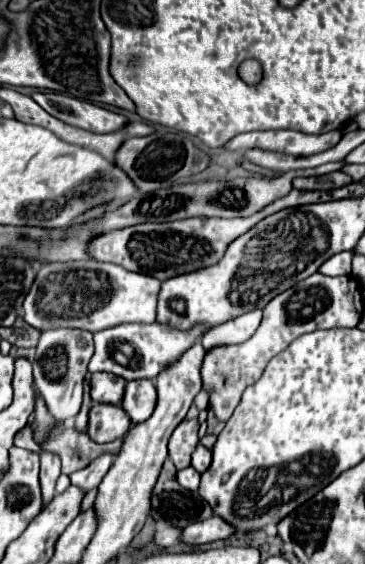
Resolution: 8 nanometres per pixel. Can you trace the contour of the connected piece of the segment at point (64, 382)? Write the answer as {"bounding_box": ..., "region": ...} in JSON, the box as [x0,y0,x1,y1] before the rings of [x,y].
{"bounding_box":[33,328,93,420],"region":[[[59,328],[59,330],[43,330],[39,336],[35,360],[33,360],[33,376],[35,388],[47,402],[49,412],[57,420],[75,418],[83,402],[83,380],[89,374],[87,362],[93,356],[93,334],[89,330],[77,328]]]}

